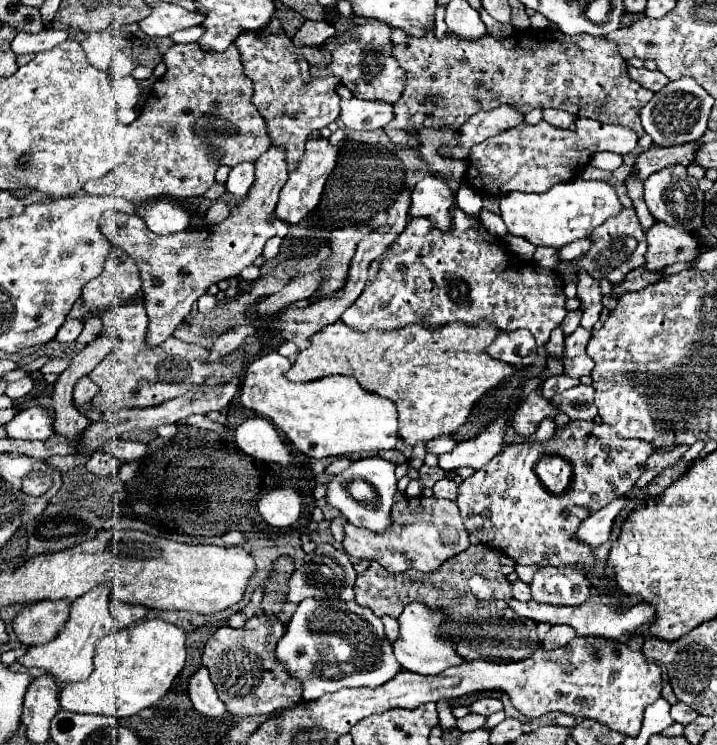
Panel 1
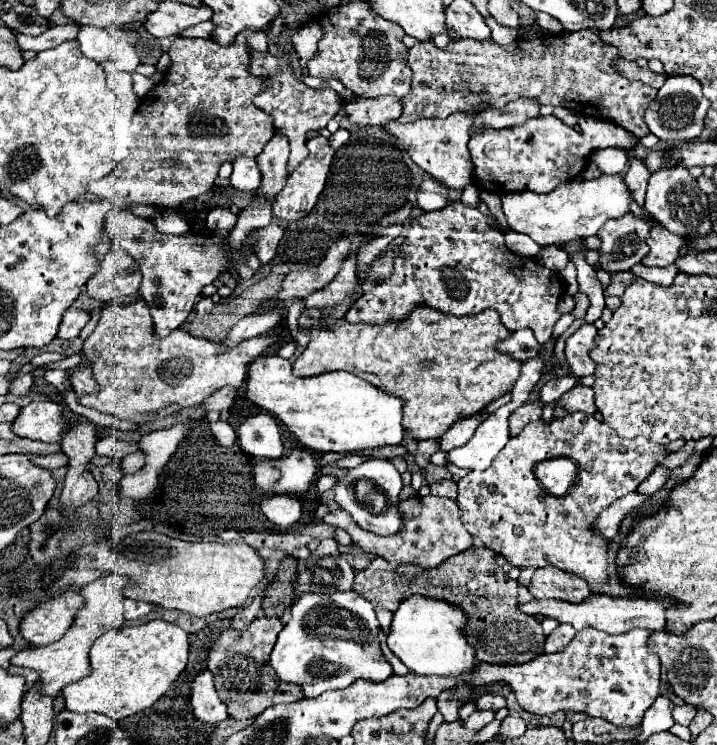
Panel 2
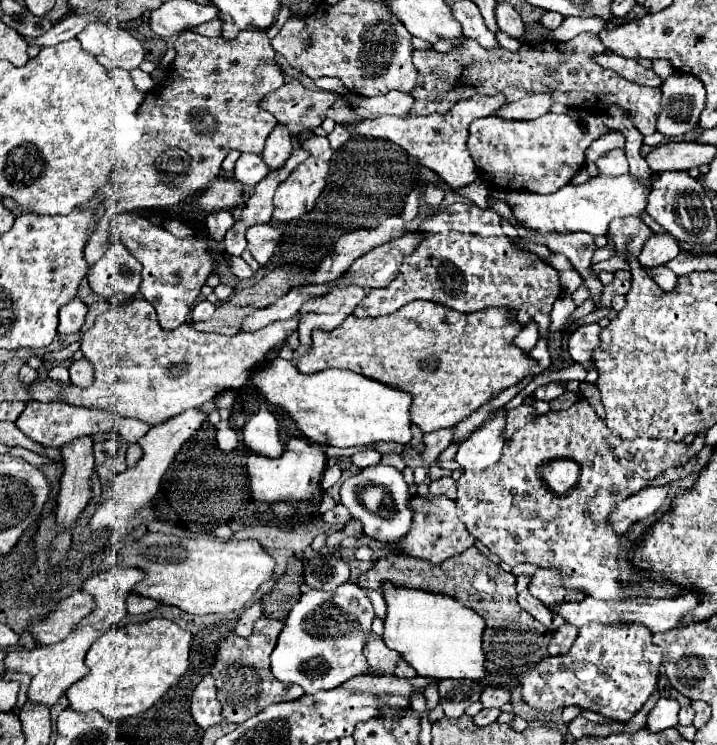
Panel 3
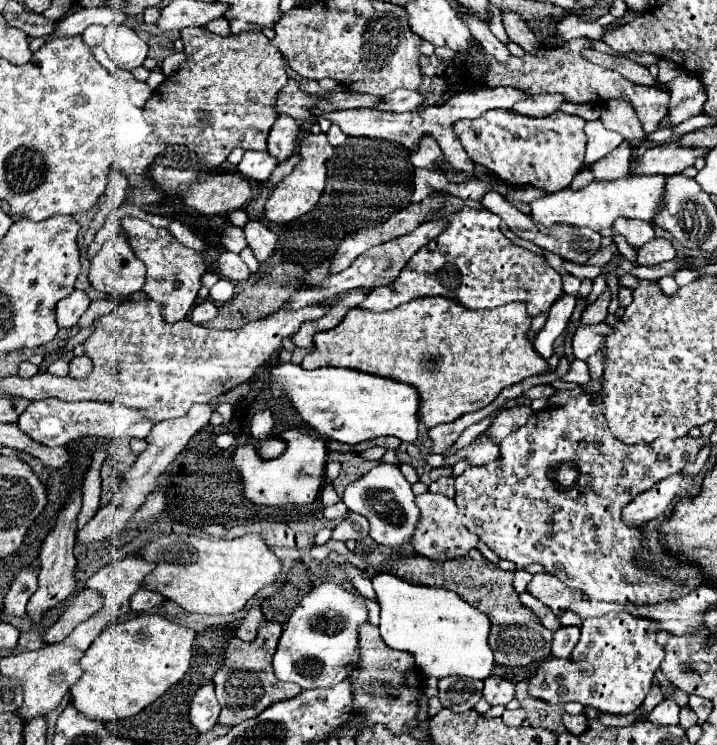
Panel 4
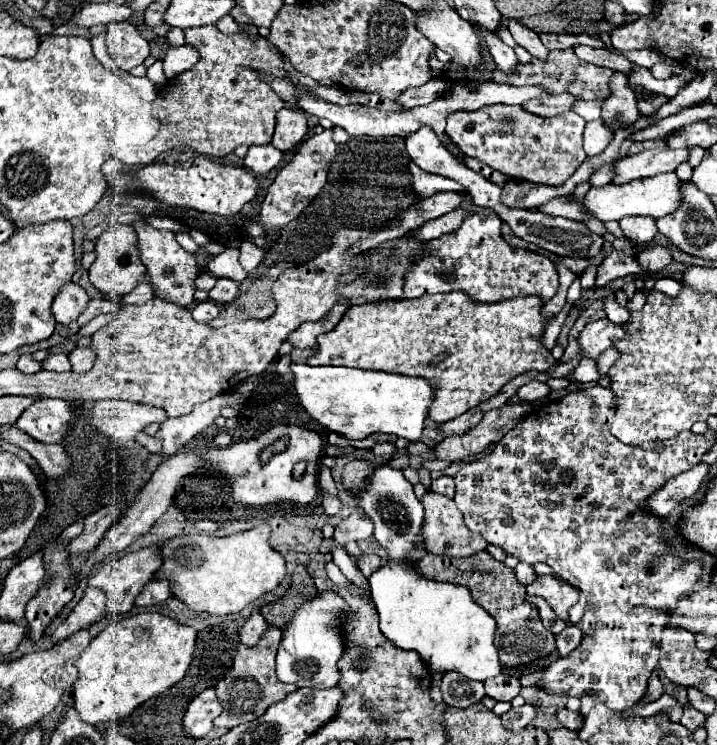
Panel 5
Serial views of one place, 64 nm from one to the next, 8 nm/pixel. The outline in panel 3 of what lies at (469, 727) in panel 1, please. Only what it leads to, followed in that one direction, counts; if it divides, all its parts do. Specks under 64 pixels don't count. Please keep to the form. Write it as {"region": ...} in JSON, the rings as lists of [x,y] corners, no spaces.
{"region":[[[484,708],[484,710],[480,710],[474,718],[472,718],[472,724],[474,726],[488,726],[488,724],[492,724],[492,722],[496,722],[496,718],[500,716],[500,710],[496,710],[496,708]]]}

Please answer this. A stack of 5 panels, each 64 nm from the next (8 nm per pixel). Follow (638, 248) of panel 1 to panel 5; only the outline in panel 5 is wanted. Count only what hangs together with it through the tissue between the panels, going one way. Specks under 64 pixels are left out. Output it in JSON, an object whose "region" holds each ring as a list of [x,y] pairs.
{"region":[[[632,216],[632,218],[622,218],[620,220],[620,228],[624,232],[624,236],[634,242],[634,244],[644,244],[650,242],[658,228],[656,228],[656,220],[652,218],[642,218],[642,216]]]}

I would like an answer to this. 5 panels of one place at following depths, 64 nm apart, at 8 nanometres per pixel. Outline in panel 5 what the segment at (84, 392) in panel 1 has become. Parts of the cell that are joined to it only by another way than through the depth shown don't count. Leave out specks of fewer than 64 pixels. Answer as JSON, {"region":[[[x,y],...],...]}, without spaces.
{"region":[[[90,346],[86,348],[74,348],[74,352],[70,354],[70,364],[72,364],[72,372],[80,374],[80,372],[88,372],[94,364],[94,350]]]}

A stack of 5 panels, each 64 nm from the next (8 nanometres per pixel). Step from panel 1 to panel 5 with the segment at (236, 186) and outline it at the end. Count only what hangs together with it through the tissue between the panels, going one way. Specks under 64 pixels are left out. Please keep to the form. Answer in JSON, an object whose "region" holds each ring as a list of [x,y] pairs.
{"region":[[[270,144],[266,146],[252,146],[248,148],[248,154],[244,156],[244,168],[252,174],[266,176],[270,170],[274,170],[282,160],[282,152],[276,152]]]}

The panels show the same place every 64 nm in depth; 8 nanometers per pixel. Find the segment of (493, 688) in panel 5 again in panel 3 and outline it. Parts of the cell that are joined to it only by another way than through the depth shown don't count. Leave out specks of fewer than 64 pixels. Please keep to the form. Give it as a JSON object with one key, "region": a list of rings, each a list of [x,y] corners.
{"region":[[[488,686],[488,688],[484,688],[484,692],[480,696],[480,702],[482,702],[484,708],[500,708],[506,702],[510,702],[510,692],[506,692],[502,688]]]}

